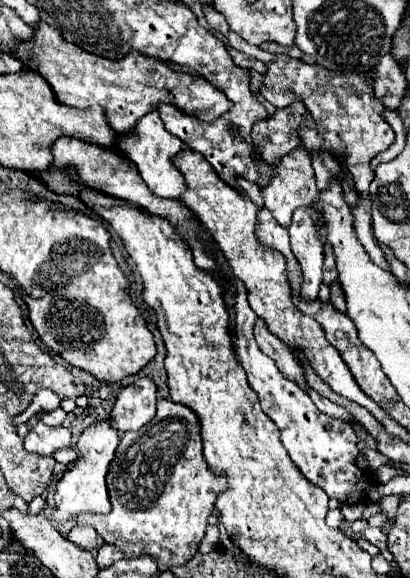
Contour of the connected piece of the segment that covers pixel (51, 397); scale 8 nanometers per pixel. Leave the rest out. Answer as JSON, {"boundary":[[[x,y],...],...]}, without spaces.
{"boundary":[[[40,390],[40,392],[34,394],[34,400],[26,408],[26,412],[16,416],[16,426],[22,424],[22,422],[28,422],[32,416],[36,416],[40,412],[50,412],[50,410],[54,410],[58,406],[60,406],[60,398],[52,390]]]}

